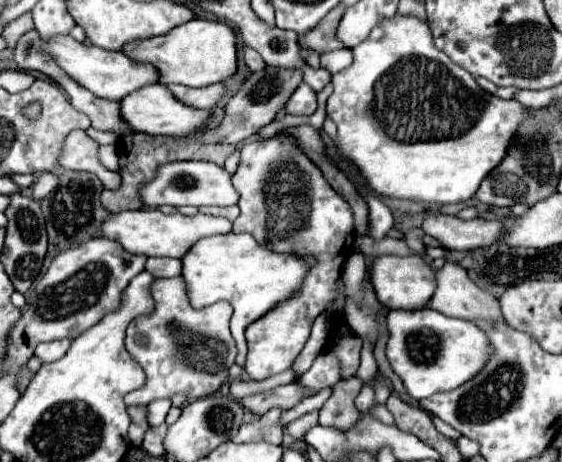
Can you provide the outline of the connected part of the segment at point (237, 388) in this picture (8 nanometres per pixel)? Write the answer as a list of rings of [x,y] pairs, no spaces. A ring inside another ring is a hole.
[[[286,370],[286,372],[270,376],[268,380],[262,380],[262,382],[234,380],[234,382],[230,384],[230,392],[232,392],[232,398],[242,400],[242,398],[246,398],[246,396],[263,393],[277,386],[282,386],[282,384],[290,384],[290,382],[294,382],[294,380],[296,380],[294,372],[292,372],[292,370]]]

